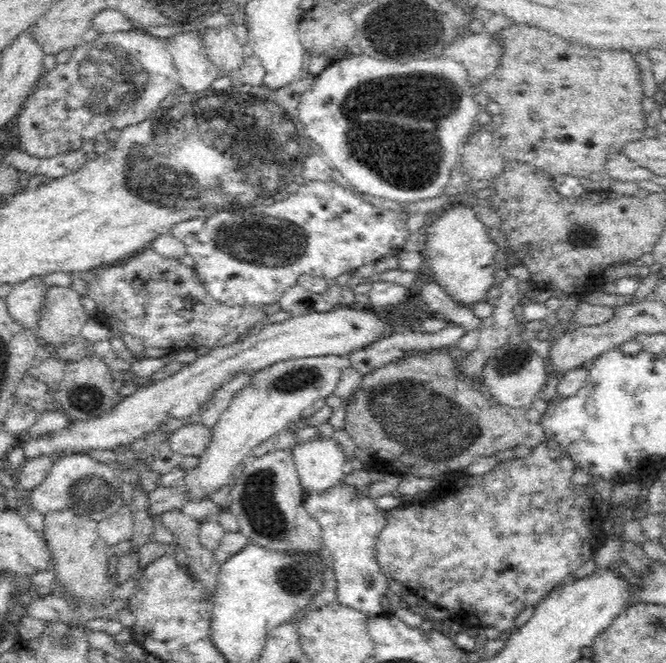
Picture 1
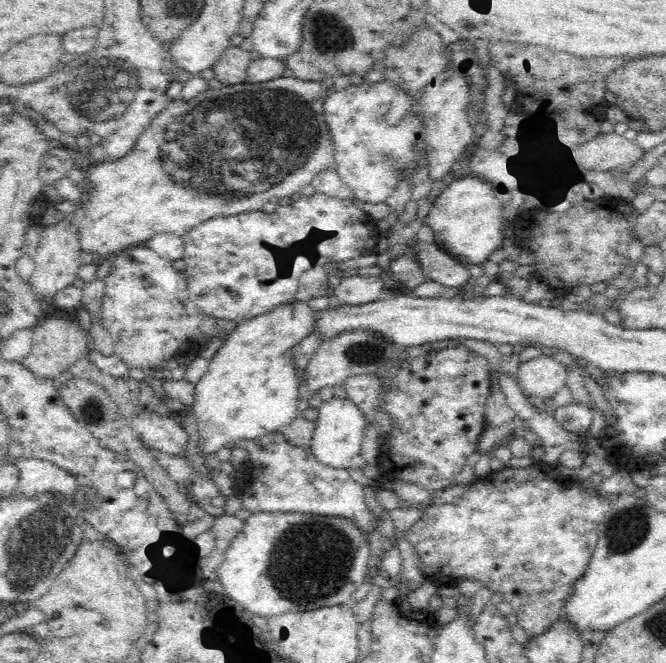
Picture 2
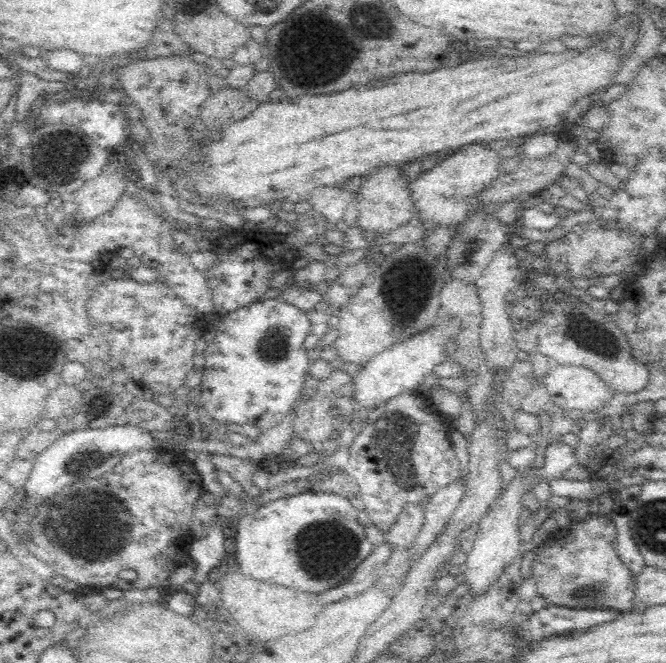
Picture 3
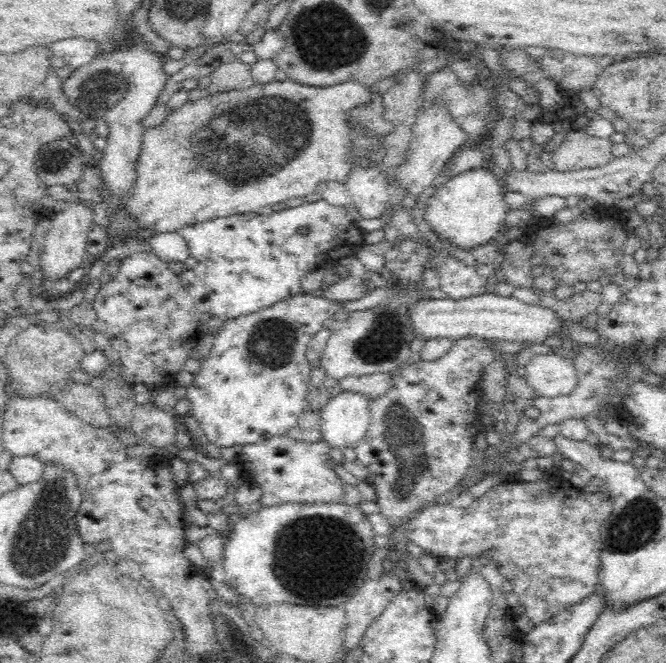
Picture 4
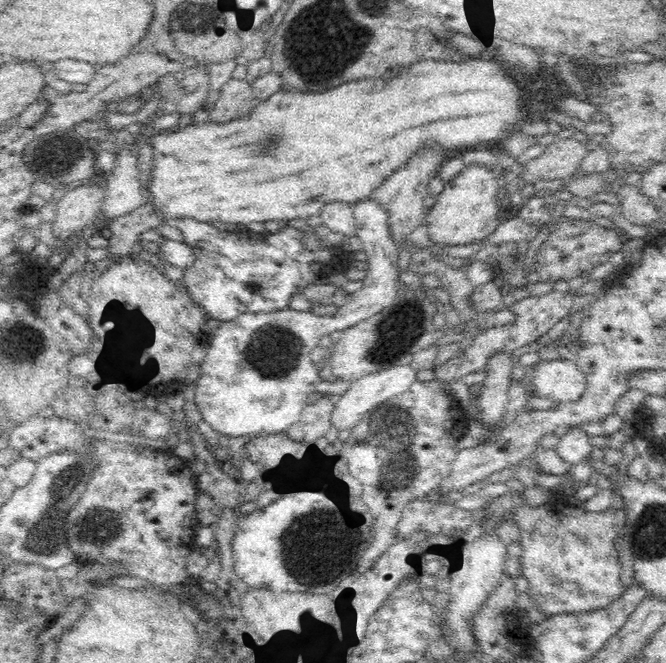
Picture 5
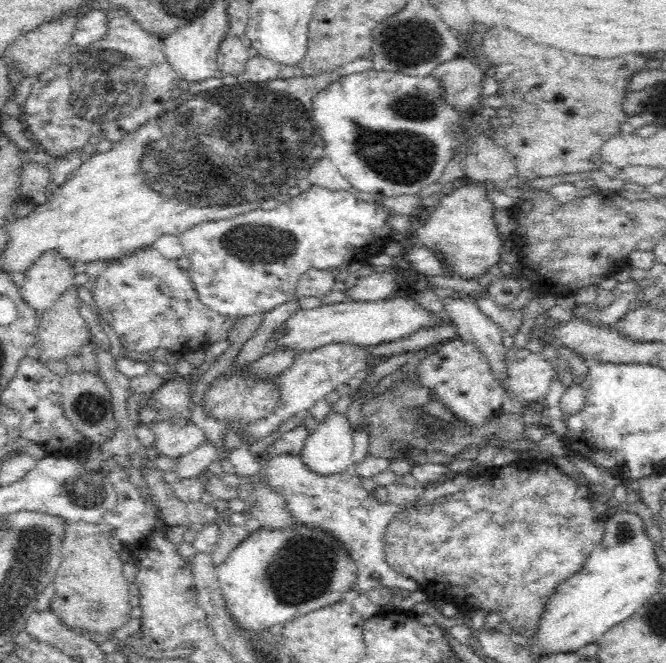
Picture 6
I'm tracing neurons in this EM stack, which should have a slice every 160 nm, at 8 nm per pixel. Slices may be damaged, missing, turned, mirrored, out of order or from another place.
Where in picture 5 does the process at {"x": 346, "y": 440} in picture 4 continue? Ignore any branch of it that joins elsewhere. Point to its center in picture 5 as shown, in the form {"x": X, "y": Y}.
{"x": 373, "y": 389}

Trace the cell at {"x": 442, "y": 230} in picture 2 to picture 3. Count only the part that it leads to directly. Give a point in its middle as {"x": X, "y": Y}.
{"x": 443, "y": 195}

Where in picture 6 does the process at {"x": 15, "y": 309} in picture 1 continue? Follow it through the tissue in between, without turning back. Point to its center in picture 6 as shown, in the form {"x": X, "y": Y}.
{"x": 44, "y": 284}

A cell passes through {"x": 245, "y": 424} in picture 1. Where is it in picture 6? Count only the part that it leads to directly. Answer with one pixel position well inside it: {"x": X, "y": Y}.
{"x": 316, "y": 374}

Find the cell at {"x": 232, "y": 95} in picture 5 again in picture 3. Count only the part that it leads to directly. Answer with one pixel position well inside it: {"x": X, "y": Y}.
{"x": 231, "y": 105}

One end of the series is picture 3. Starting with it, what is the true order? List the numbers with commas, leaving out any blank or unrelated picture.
3, 5, 4, 2, 6, 1

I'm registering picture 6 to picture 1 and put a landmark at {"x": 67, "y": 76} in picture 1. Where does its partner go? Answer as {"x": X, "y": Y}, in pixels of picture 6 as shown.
{"x": 61, "y": 80}

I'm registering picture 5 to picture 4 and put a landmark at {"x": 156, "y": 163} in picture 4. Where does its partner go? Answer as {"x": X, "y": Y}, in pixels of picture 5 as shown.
{"x": 155, "y": 167}

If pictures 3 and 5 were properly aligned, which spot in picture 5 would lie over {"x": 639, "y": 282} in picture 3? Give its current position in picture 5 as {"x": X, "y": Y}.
{"x": 625, "y": 276}

